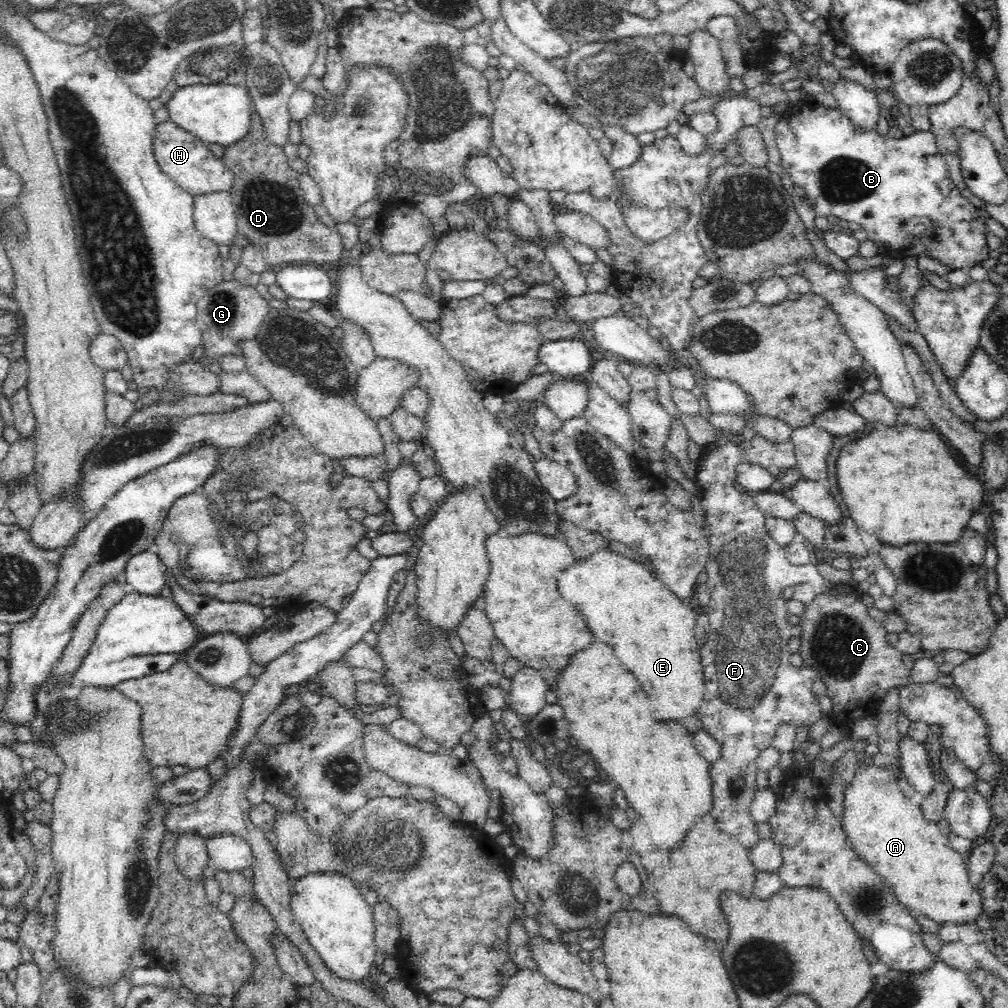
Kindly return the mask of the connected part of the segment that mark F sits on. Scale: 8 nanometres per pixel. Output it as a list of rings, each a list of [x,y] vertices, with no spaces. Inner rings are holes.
[[[721,430],[721,432],[725,434],[722,441],[702,446],[700,458],[697,460],[698,472],[694,481],[698,502],[707,513],[708,528],[711,529],[711,535],[708,536],[711,551],[705,567],[707,590],[711,593],[711,599],[706,607],[710,629],[705,641],[699,647],[707,691],[695,715],[702,720],[703,730],[720,743],[720,756],[711,768],[714,803],[711,812],[704,816],[704,822],[712,824],[712,827],[728,837],[733,837],[744,849],[751,850],[760,843],[760,834],[756,832],[757,822],[752,819],[749,810],[758,792],[756,774],[759,769],[756,758],[765,748],[772,747],[776,729],[782,723],[792,723],[796,728],[810,726],[823,715],[818,703],[819,698],[812,693],[811,687],[812,683],[819,678],[817,671],[804,666],[796,668],[790,662],[788,640],[792,638],[792,632],[786,618],[788,614],[782,590],[786,586],[793,587],[796,584],[809,583],[819,595],[828,592],[833,584],[820,576],[816,564],[812,561],[805,566],[792,564],[785,555],[783,547],[778,546],[769,535],[765,527],[767,516],[753,501],[752,493],[740,492],[734,487],[734,481],[737,481],[738,475],[736,467],[741,461],[759,464],[769,470],[775,478],[790,468],[796,468],[798,461],[795,457],[795,445],[791,440],[777,444],[775,441],[768,441],[756,435],[748,441],[743,434],[734,436],[728,431]],[[737,777],[744,779],[742,791],[735,790],[733,787]]]

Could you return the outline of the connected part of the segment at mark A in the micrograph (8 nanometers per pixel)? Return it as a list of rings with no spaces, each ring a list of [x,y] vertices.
[[[868,762],[862,766],[860,764],[854,779],[847,784],[844,794],[841,825],[850,847],[885,880],[894,899],[900,902],[900,905],[910,911],[918,910],[918,915],[924,915],[938,924],[974,924],[983,916],[983,896],[968,882],[969,872],[966,870],[964,858],[951,848],[947,836],[940,832],[936,823],[924,819],[921,808],[913,806],[904,796],[898,787],[897,774],[884,766],[867,766]]]

